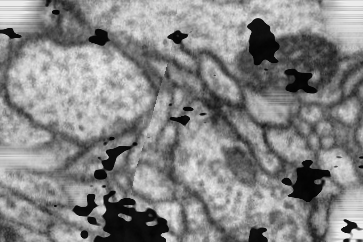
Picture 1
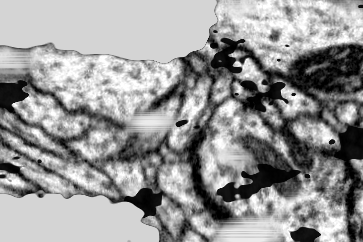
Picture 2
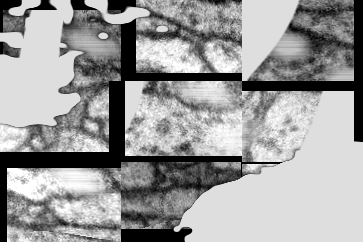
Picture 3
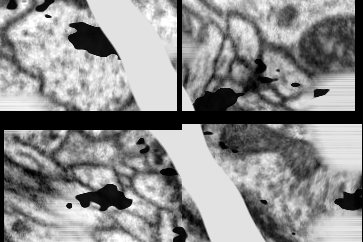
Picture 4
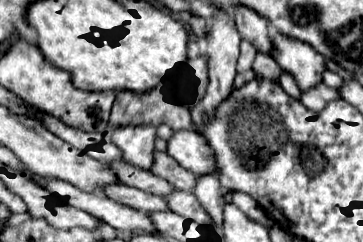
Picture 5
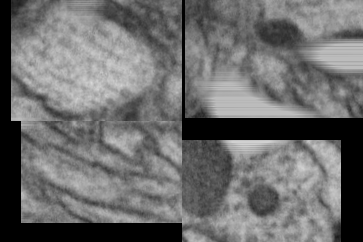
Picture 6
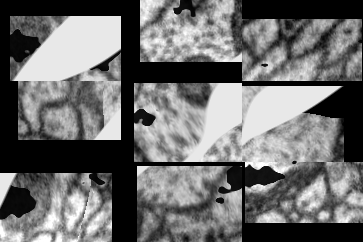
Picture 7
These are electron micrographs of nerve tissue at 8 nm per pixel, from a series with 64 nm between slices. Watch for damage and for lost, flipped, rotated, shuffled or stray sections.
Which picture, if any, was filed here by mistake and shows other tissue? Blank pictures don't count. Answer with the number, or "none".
3

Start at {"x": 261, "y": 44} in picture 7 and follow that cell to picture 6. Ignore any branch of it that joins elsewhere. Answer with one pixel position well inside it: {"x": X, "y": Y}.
{"x": 130, "y": 141}

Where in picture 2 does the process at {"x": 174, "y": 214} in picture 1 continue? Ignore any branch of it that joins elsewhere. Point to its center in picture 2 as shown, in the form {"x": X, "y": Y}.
{"x": 208, "y": 225}

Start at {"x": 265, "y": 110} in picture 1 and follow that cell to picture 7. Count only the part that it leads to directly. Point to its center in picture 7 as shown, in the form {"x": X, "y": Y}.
{"x": 308, "y": 200}

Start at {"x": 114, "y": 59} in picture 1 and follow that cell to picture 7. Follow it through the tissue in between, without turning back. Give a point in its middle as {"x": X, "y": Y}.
{"x": 265, "y": 140}

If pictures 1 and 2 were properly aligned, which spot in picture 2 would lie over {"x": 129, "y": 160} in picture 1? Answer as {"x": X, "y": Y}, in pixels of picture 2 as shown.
{"x": 166, "y": 141}

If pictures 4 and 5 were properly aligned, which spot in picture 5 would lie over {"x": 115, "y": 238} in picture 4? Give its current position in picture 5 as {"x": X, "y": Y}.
{"x": 153, "y": 215}

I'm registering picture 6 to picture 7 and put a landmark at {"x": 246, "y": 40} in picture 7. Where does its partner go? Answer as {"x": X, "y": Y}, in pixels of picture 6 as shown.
{"x": 138, "y": 139}

